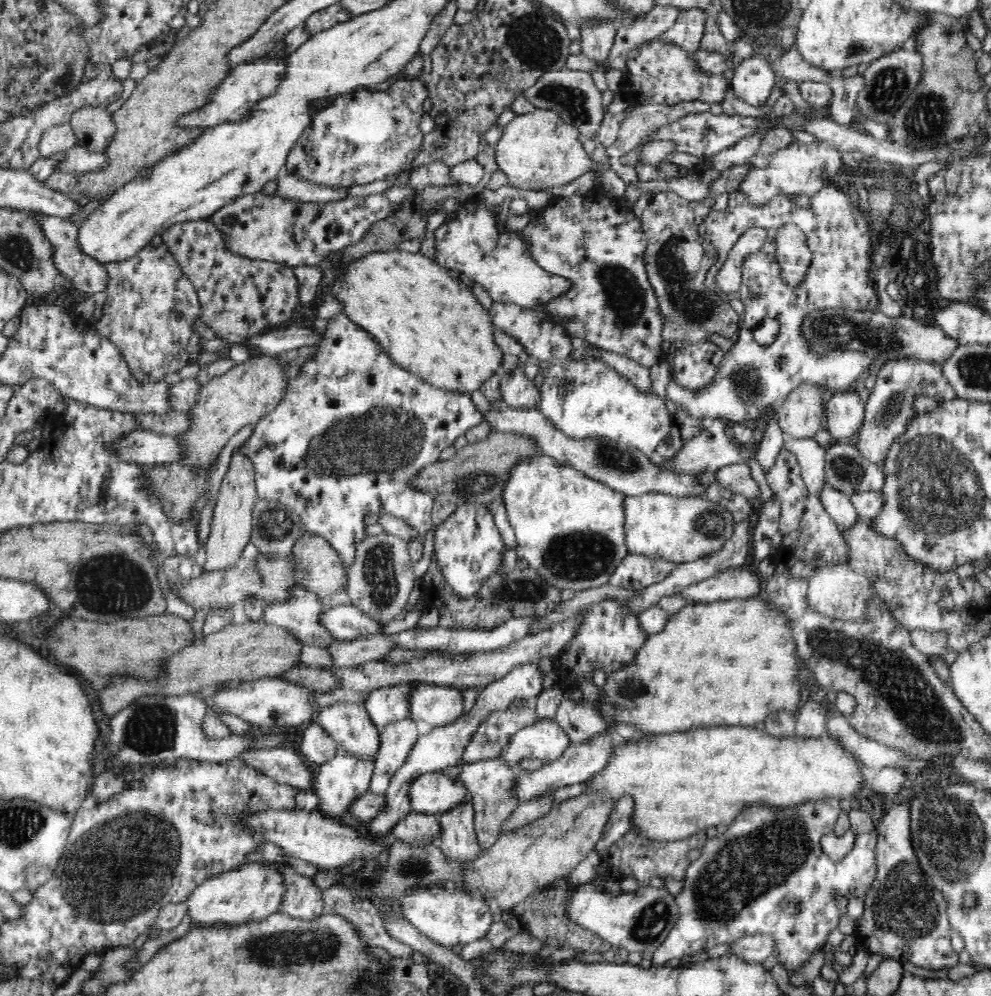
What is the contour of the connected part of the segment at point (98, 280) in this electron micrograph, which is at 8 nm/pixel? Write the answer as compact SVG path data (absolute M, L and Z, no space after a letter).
M32 211L32 219L40 225L42 234L52 245L52 263L58 269L61 278L66 277L70 283L71 290L86 292L89 296L96 292L104 292L109 285L109 274L107 268L100 260L90 256L85 250L79 247L78 226L68 221L68 218L60 218L52 214L42 214Z

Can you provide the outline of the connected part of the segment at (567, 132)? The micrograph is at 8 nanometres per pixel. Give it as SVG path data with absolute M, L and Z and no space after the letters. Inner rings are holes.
M536 109L534 112L515 115L496 142L496 164L508 176L509 185L516 188L542 190L550 186L562 186L592 168L601 174L600 185L612 198L621 198L627 191L627 183L611 168L594 163L578 141L578 130L566 124L553 110Z

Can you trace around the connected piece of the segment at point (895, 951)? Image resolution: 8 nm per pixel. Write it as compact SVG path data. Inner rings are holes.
M894 805L878 820L876 858L878 870L876 882L872 890L864 897L864 914L857 920L855 947L863 948L865 953L880 954L884 959L892 958L898 961L907 960L920 968L928 970L950 969L959 961L959 954L951 946L951 932L947 916L947 903L943 895L933 887L930 879L919 865L918 857L912 849L910 841L910 821L908 820L908 805Z

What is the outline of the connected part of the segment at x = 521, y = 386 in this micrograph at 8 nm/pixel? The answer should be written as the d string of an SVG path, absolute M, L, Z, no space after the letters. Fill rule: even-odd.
M516 367L505 374L500 382L500 393L506 408L533 409L540 400L537 381L527 378L523 368Z

